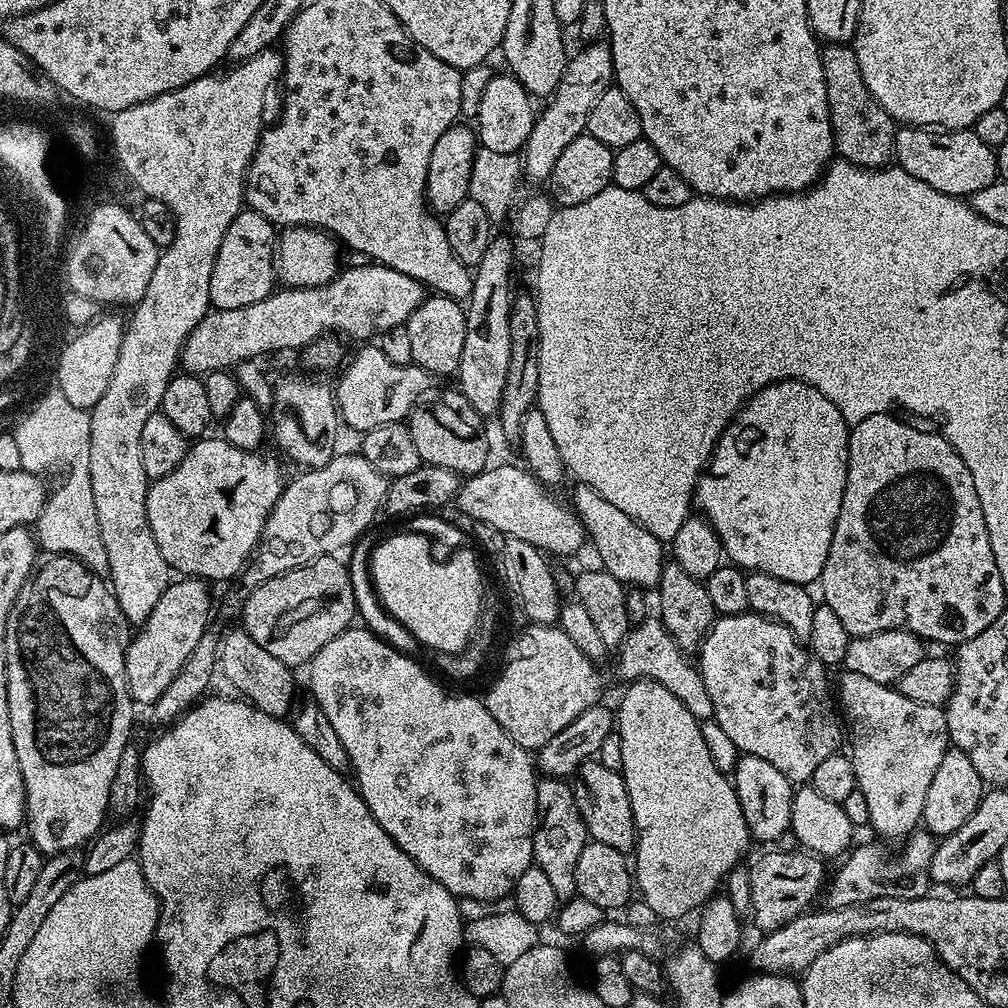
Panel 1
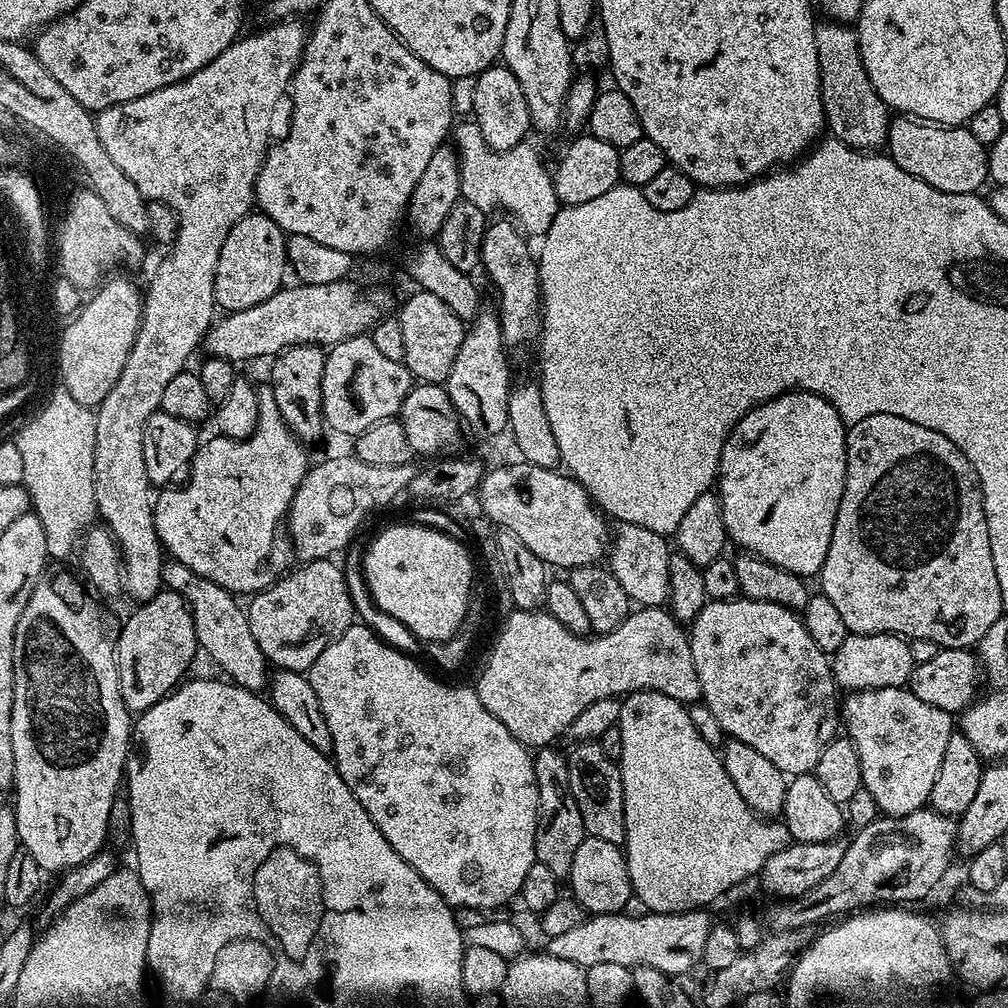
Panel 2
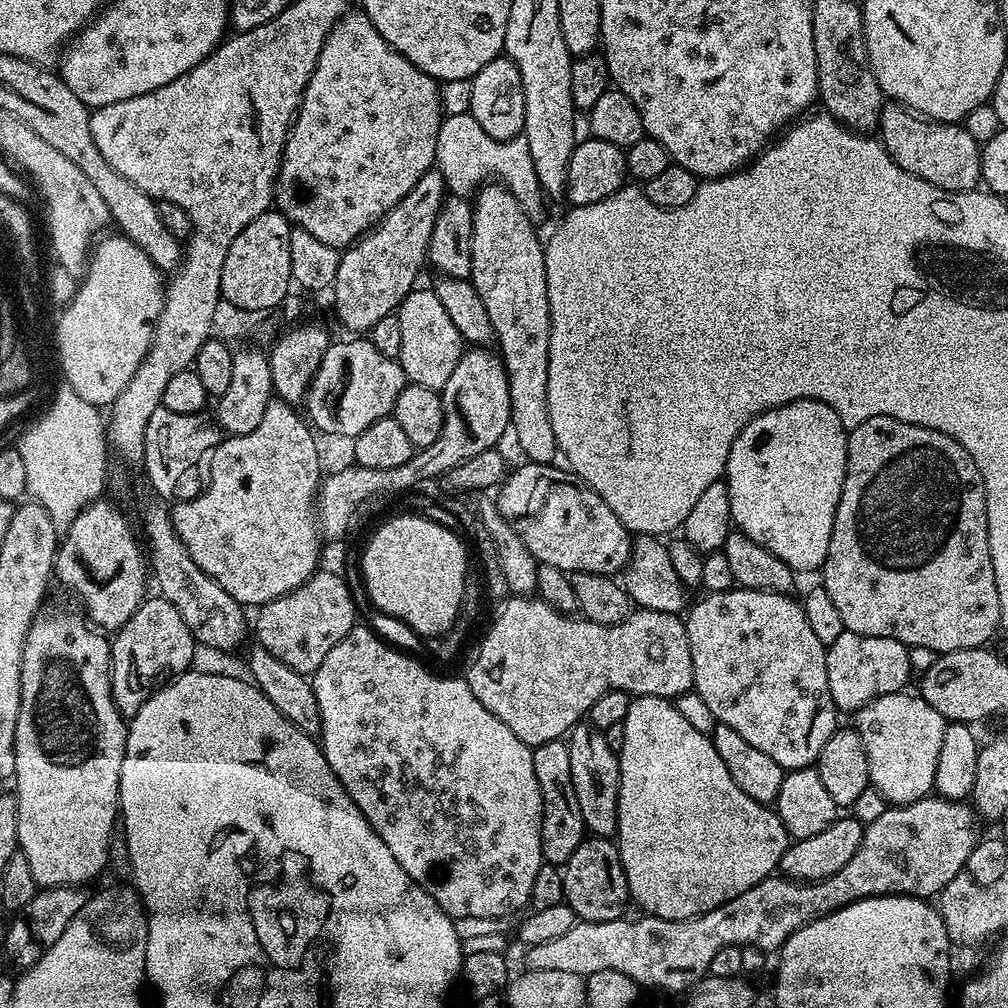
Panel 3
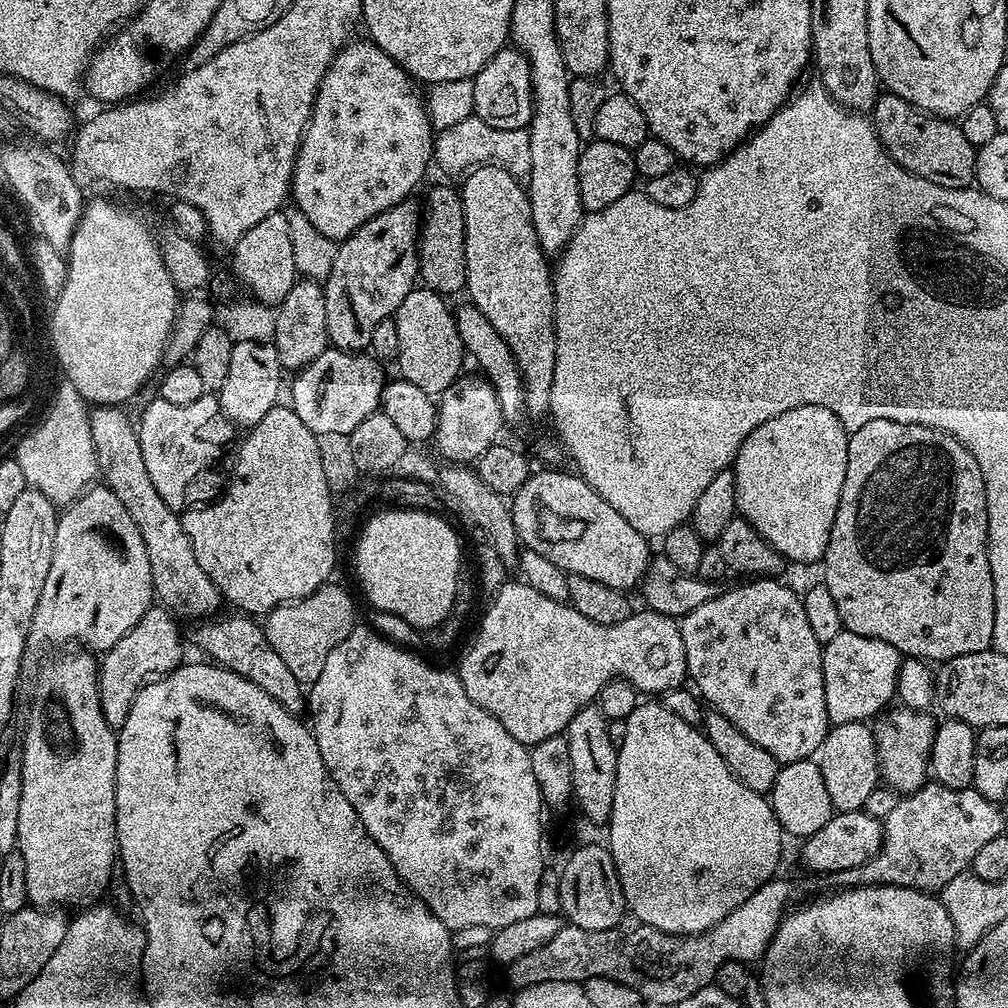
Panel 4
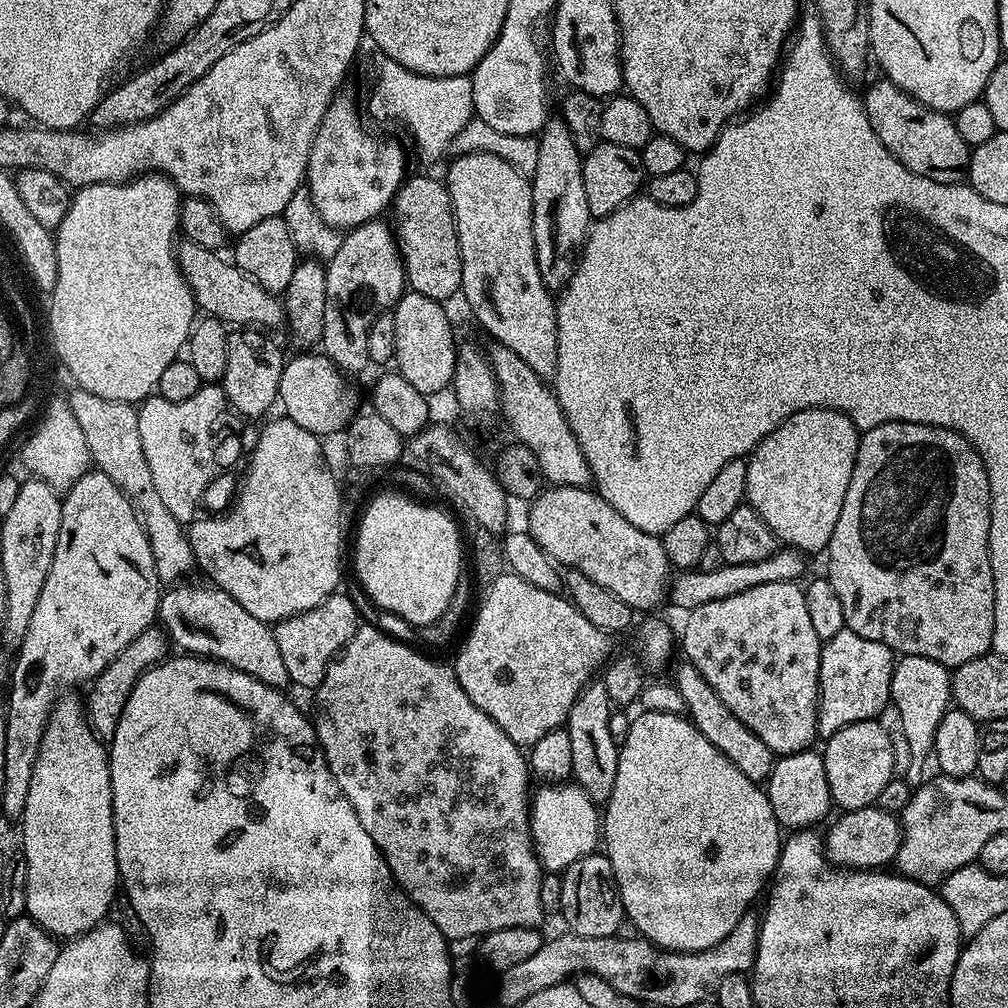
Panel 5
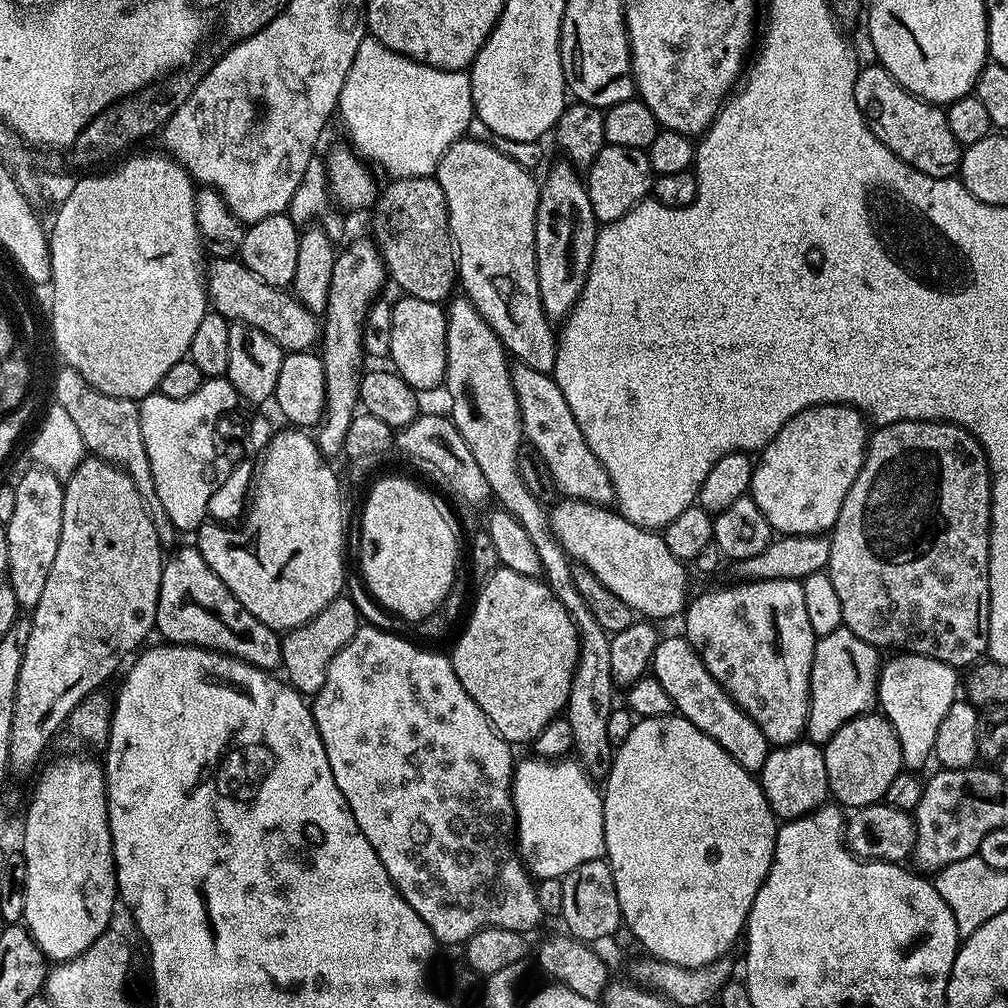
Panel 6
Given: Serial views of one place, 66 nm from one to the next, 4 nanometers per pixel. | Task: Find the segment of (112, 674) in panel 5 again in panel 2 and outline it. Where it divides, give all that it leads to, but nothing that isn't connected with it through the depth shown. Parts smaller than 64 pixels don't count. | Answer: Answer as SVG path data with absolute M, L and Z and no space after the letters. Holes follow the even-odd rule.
M162 590L154 598L143 601L139 605L140 608L128 621L121 623L118 628L118 635L116 637L116 665L118 666L118 682L120 683L120 689L122 690L122 702L126 702L129 712L133 714L139 714L150 710L150 706L154 706L163 696L168 695L173 688L177 687L185 679L188 667L192 664L192 659L195 658L196 652L198 653L198 645L196 643L196 635L194 634L194 618L192 612L189 610L188 605L184 603L184 599L179 596L178 593L171 590Z

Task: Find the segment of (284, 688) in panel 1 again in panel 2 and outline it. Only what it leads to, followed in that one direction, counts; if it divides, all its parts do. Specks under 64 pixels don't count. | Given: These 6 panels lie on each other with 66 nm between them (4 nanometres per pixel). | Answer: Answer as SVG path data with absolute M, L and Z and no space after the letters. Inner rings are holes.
M171 558L164 562L165 589L174 591L184 599L194 618L194 634L196 643L212 655L212 660L221 668L223 675L233 684L241 684L243 688L260 690L269 683L270 665L262 654L258 642L254 642L254 634L250 634L250 622L247 611L239 604L233 593L222 586L210 582L206 578L196 576L190 566L182 566L182 562Z

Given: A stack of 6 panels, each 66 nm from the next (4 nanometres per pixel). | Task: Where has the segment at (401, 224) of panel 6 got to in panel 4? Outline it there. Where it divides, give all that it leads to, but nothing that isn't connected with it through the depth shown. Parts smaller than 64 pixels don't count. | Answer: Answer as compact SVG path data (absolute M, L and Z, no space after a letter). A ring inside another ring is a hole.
M440 184L428 192L428 197L422 200L422 223L420 226L420 275L423 287L431 288L445 298L452 298L455 292L463 293L466 288L466 222L462 210L462 198L455 187Z

